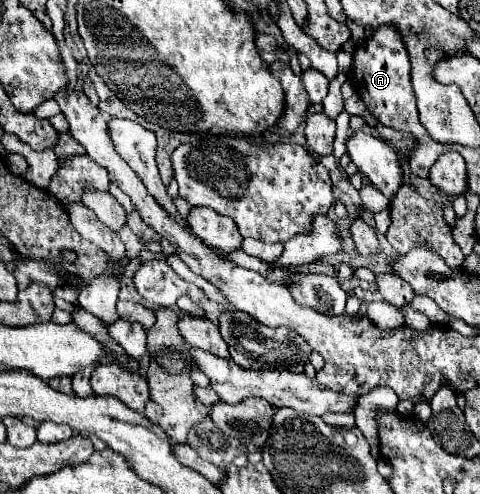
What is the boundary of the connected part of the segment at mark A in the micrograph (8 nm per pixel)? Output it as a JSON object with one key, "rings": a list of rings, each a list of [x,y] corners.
{"rings":[[[381,24],[381,28],[377,28],[377,32],[371,38],[361,40],[355,46],[355,52],[353,52],[353,88],[361,96],[361,100],[367,104],[367,110],[371,116],[375,116],[381,124],[415,138],[417,146],[409,150],[407,162],[409,162],[409,168],[413,174],[427,178],[429,168],[435,164],[437,156],[441,156],[441,152],[447,152],[451,148],[447,144],[435,142],[429,136],[429,132],[423,128],[423,124],[419,122],[417,100],[415,100],[413,88],[411,88],[409,52],[405,48],[401,32],[393,24]]]}

